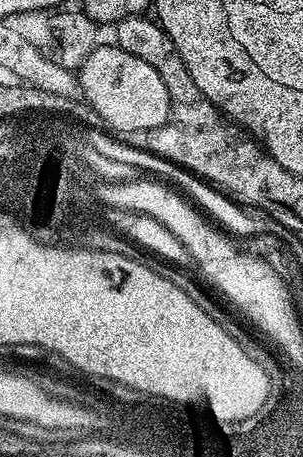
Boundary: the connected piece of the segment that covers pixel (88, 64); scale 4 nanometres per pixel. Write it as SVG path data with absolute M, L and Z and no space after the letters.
M100 44L89 52L89 56L80 64L77 71L79 86L82 90L82 101L88 102L101 116L103 126L108 131L114 132L119 136L131 136L127 134L142 135L153 128L161 128L169 120L171 115L171 101L169 100L169 88L165 88L165 80L157 76L157 68L150 64L145 64L145 60L133 56L133 52L125 52L125 48L114 44Z

